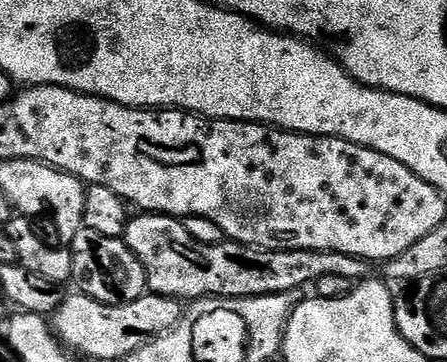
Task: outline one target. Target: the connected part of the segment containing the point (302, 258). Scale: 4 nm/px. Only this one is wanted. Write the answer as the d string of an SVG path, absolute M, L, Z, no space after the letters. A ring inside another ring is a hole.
M139 213L128 218L126 241L129 249L141 261L145 269L148 288L156 295L167 295L180 301L198 301L208 297L245 299L248 295L280 295L286 291L298 292L299 287L314 285L321 277L333 275L349 277L353 281L372 278L372 260L349 257L345 253L332 251L263 251L259 247L246 247L244 243L222 241L223 243L202 243L191 236L186 222L173 215Z

